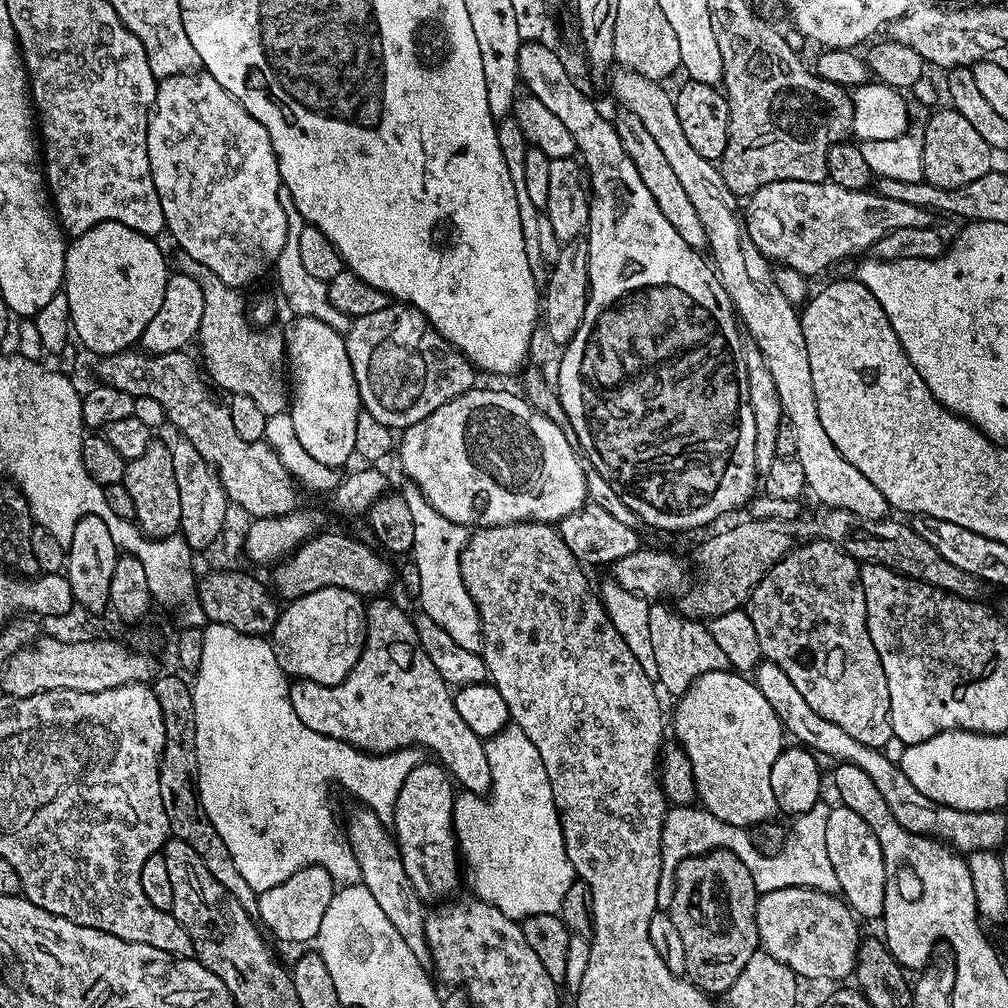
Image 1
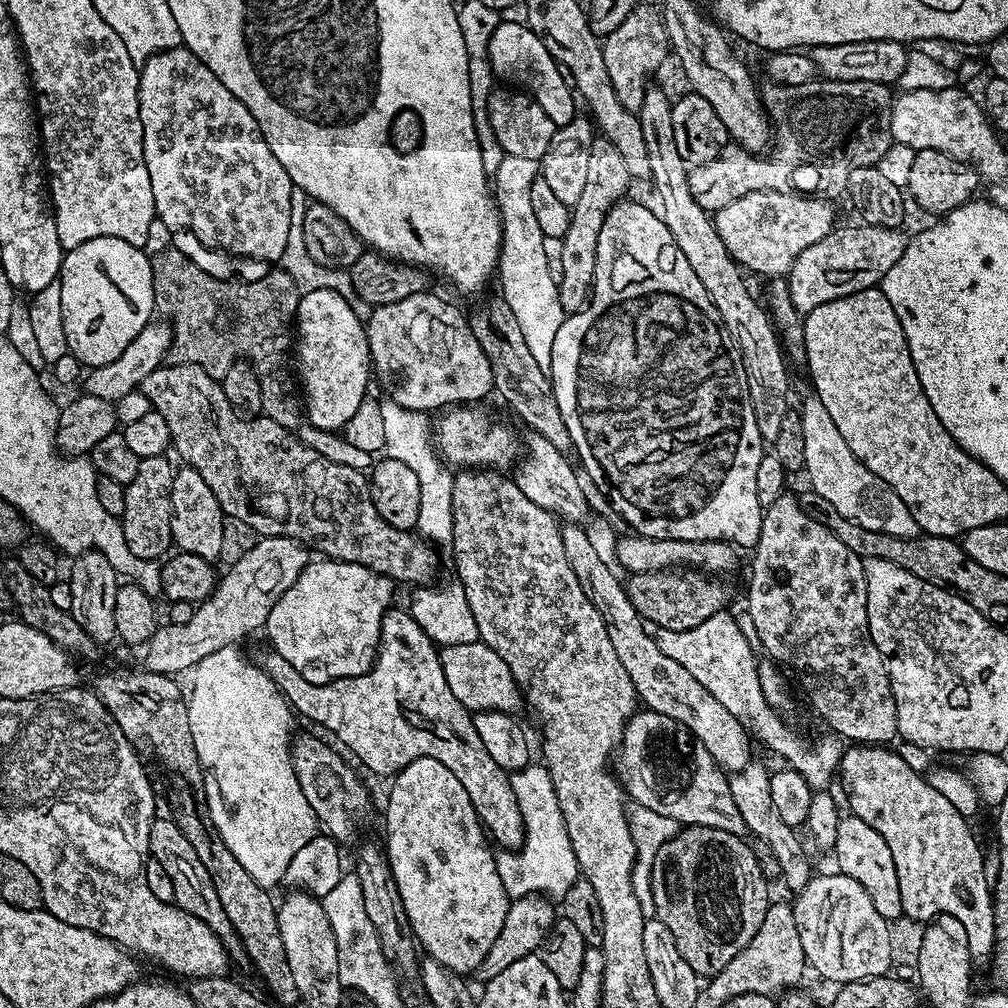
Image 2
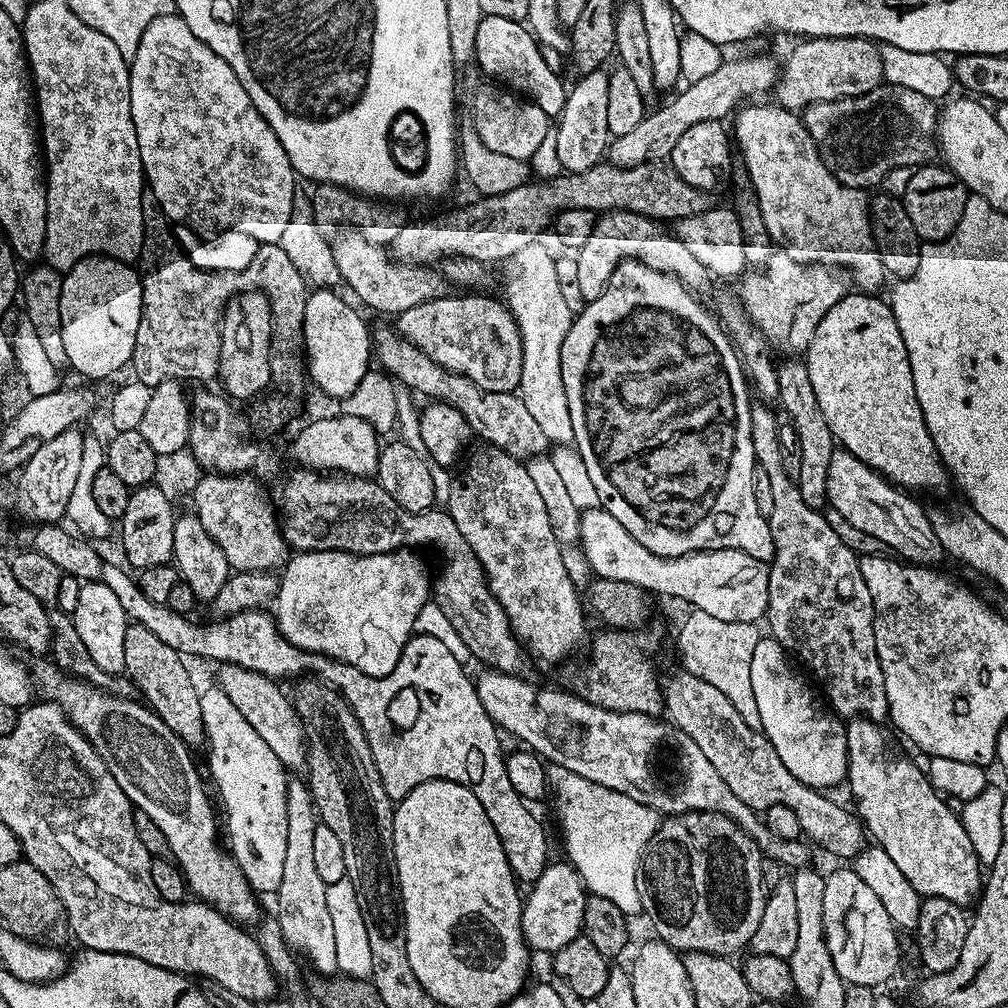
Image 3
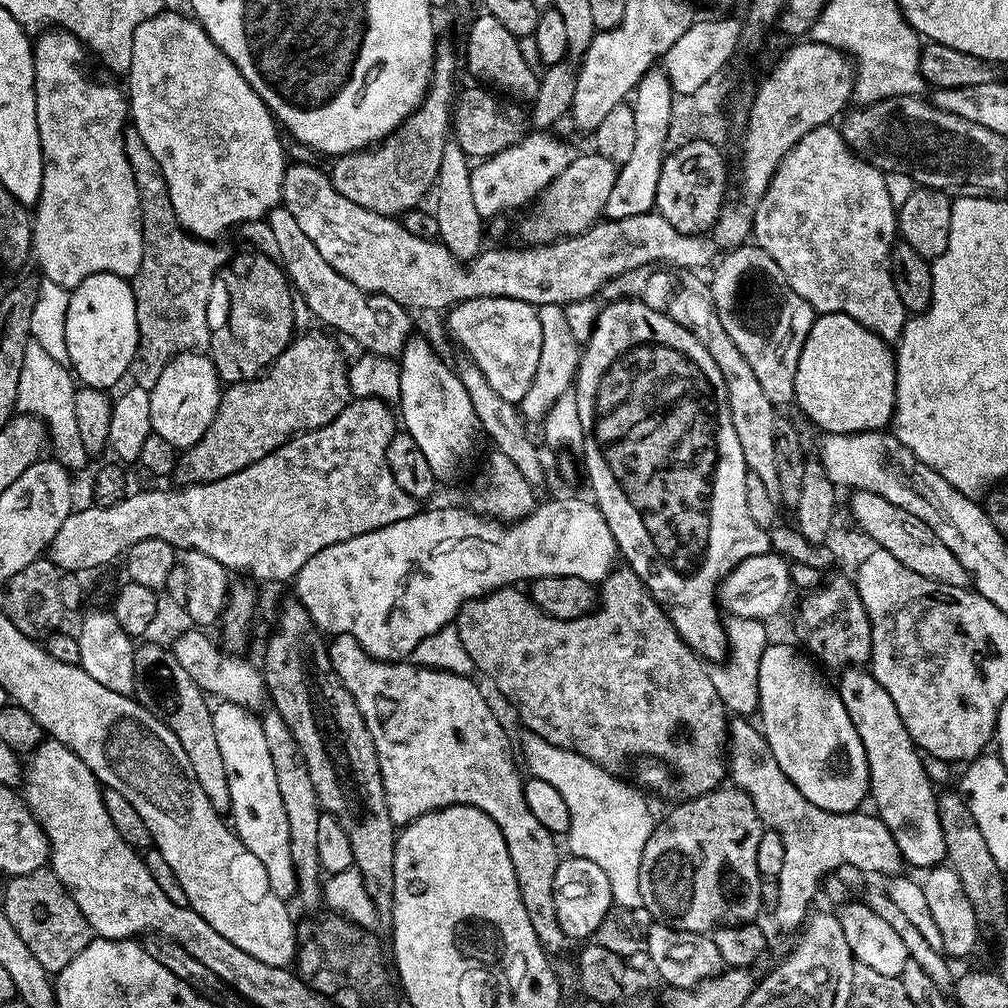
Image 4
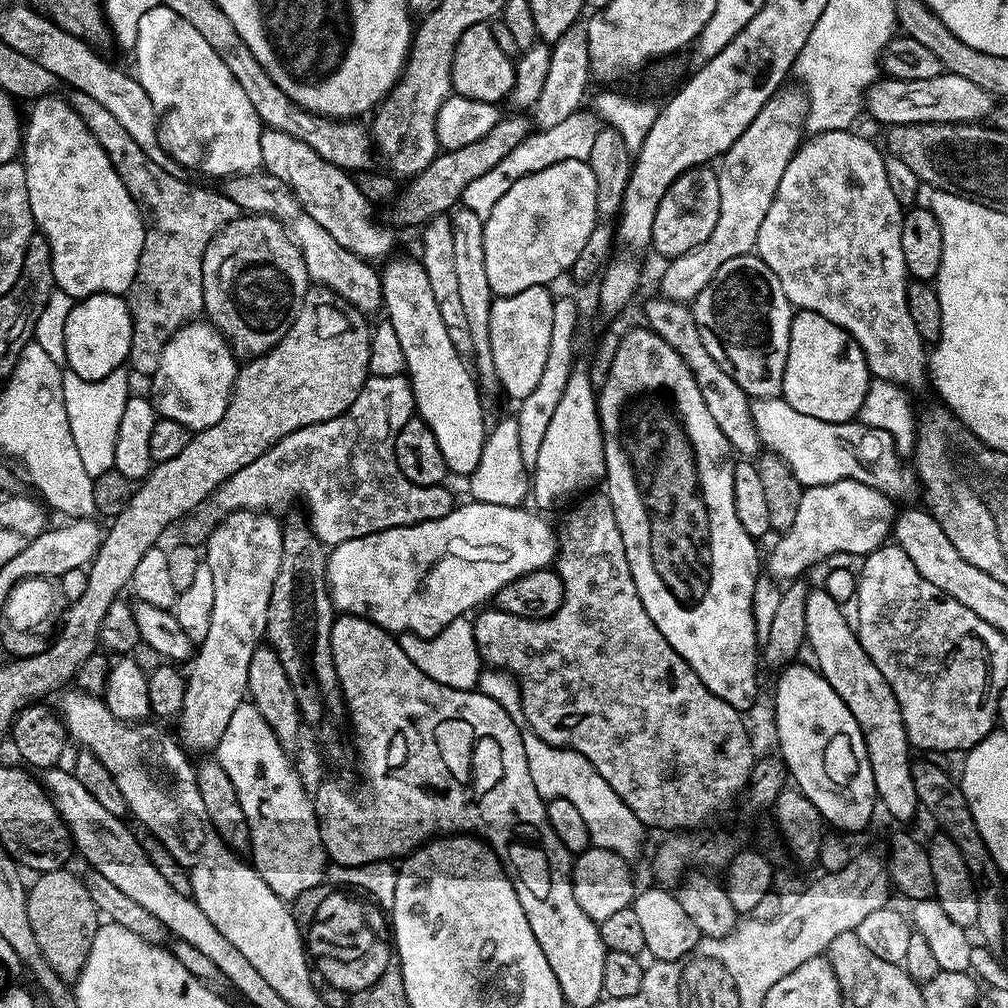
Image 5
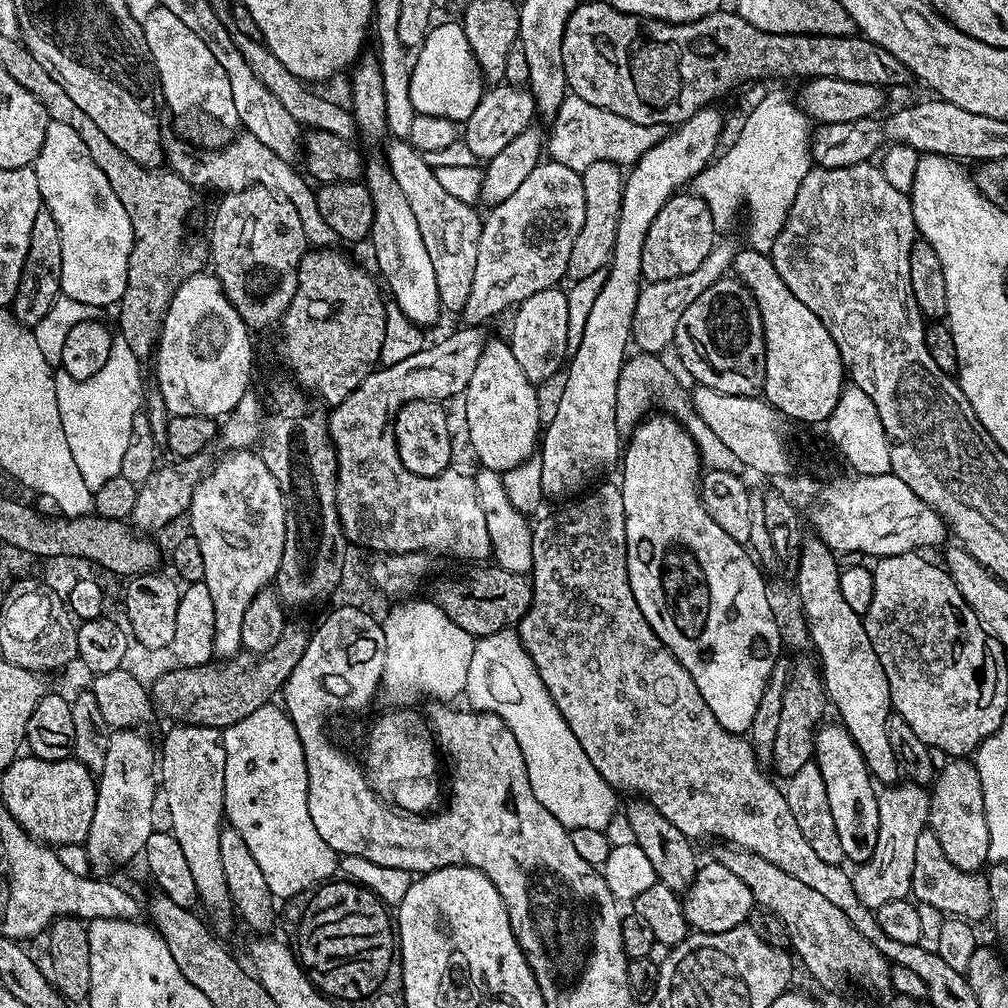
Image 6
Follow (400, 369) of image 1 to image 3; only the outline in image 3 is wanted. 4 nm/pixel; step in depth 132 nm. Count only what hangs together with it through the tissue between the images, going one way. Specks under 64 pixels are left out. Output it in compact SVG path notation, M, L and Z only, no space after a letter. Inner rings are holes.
M449 294L438 300L422 302L422 306L414 306L410 310L399 313L398 331L404 339L410 341L415 348L420 348L431 360L438 362L448 372L462 374L470 378L482 390L491 392L516 392L522 378L522 338L516 319L507 303L491 300L488 294Z

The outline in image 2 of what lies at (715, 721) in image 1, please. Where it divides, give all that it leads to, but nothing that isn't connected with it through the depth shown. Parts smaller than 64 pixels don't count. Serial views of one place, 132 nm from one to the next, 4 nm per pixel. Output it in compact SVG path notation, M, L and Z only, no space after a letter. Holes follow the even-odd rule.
M749 762L741 772L735 773L730 779L730 791L734 803L745 819L749 833L762 842L770 842L774 854L778 854L778 862L782 866L783 883L792 887L793 893L801 892L814 875L814 870L808 866L808 856L804 853L804 844L799 840L797 829L786 826L778 810L774 810L774 801L770 798L770 772L756 762Z

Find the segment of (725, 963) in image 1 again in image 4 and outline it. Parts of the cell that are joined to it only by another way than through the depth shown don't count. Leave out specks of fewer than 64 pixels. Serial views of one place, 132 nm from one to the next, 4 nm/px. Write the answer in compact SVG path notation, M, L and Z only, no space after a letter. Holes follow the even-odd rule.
M721 786L712 792L693 796L683 802L685 804L678 805L661 824L659 821L653 827L650 838L646 842L646 850L642 850L642 866L638 866L638 890L642 894L643 911L648 911L650 915L656 916L652 918L666 923L672 928L705 934L711 933L721 926L753 923L757 919L756 915L762 912L760 903L760 881L762 877L758 870L758 842L762 842L762 834L766 830L763 822L758 818L758 810L754 810L754 802L742 789L735 786Z

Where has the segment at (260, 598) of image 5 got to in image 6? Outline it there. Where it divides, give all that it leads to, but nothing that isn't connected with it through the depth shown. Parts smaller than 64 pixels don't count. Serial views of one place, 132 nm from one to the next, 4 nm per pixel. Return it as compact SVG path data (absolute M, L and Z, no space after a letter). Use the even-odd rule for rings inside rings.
M232 450L204 473L194 490L192 505L186 516L192 519L190 532L202 550L202 562L206 562L202 583L208 587L210 599L214 601L214 653L220 658L234 656L242 648L242 618L246 615L246 609L250 607L250 602L254 602L256 595L275 581L276 571L282 562L286 534L282 490L259 451ZM183 722L172 726L164 736L164 745L158 748L158 784L162 789L163 807L164 804L168 807L168 816L172 819L170 831L174 838L178 838L178 846L182 846L182 855L190 866L191 876L194 877L194 886L198 886L199 903L202 908L204 904L205 910L212 915L211 923L215 931L224 934L232 924L232 916L234 920L234 909L230 890L226 890L226 874L222 874L222 850L218 850L220 829L226 820L224 815L226 750L221 729Z

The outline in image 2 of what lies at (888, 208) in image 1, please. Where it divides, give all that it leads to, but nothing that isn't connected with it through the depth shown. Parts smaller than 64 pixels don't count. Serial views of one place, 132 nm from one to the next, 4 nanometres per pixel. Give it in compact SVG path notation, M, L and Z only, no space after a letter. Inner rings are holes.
M784 191L751 192L714 214L726 250L730 250L737 264L763 278L787 277L798 256L814 242L822 242L838 224L835 210L826 201Z

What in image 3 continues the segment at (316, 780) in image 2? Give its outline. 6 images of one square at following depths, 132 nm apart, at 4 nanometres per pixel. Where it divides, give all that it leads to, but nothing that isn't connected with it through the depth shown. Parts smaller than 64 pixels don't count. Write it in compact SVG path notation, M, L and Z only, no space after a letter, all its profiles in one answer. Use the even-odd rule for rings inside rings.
M223 663L219 668L217 685L234 706L238 707L246 722L254 727L258 736L270 746L274 756L278 758L287 771L301 773L307 769L307 740L304 727L298 718L291 697L277 685L273 677L258 674L257 671L246 670L245 667Z

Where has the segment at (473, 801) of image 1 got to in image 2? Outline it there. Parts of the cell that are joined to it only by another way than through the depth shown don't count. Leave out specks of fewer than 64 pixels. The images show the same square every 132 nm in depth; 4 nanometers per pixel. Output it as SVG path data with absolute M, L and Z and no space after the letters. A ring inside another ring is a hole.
M532 762L528 767L511 773L510 779L522 810L524 844L518 850L496 852L498 878L502 878L502 886L506 886L506 894L512 900L541 894L548 898L562 898L578 879L578 869L574 846L570 846L570 834L566 834L562 806L558 806L558 794L554 794L554 782L540 762Z

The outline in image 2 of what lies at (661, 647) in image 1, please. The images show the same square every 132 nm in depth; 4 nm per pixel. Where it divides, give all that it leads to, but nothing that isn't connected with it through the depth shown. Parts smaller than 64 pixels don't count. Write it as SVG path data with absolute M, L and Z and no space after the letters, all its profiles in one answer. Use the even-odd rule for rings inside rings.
M725 610L714 614L714 618L706 618L706 622L694 626L694 630L659 630L655 638L666 658L674 658L674 662L694 674L694 678L698 678L698 682L702 682L702 686L706 686L706 690L710 690L730 714L750 726L755 739L757 736L774 755L784 759L787 767L802 774L813 793L826 792L833 787L832 776L834 780L844 757L845 741L835 734L827 734L818 737L816 748L811 748L802 737L796 736L790 725L784 724L780 717L783 715L766 700L759 685L757 649L747 641L731 611Z

